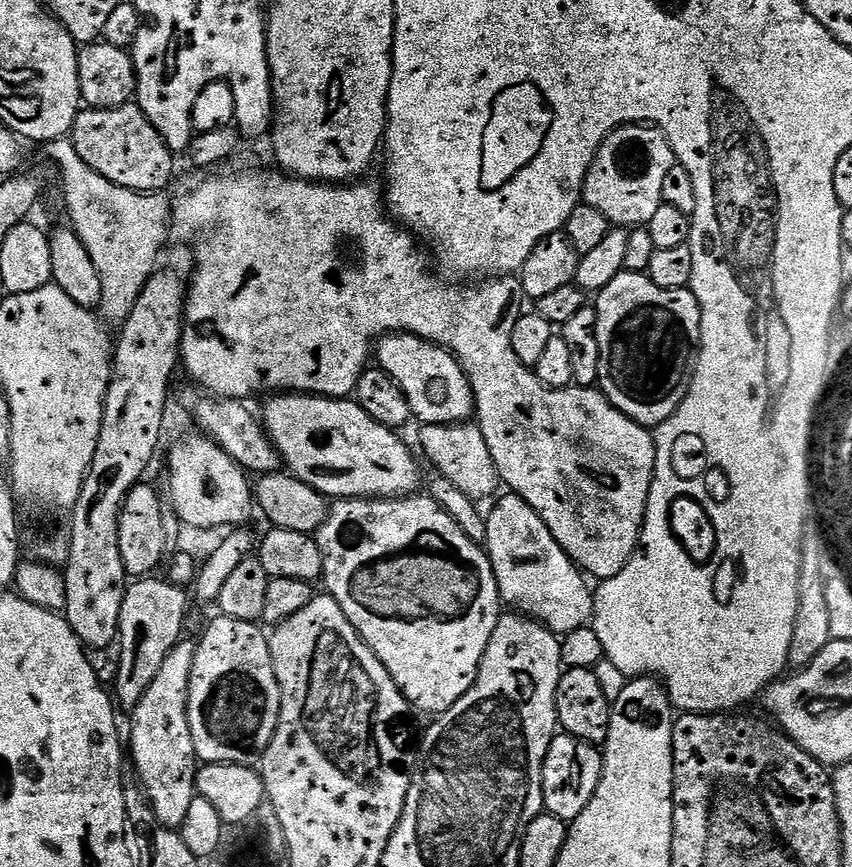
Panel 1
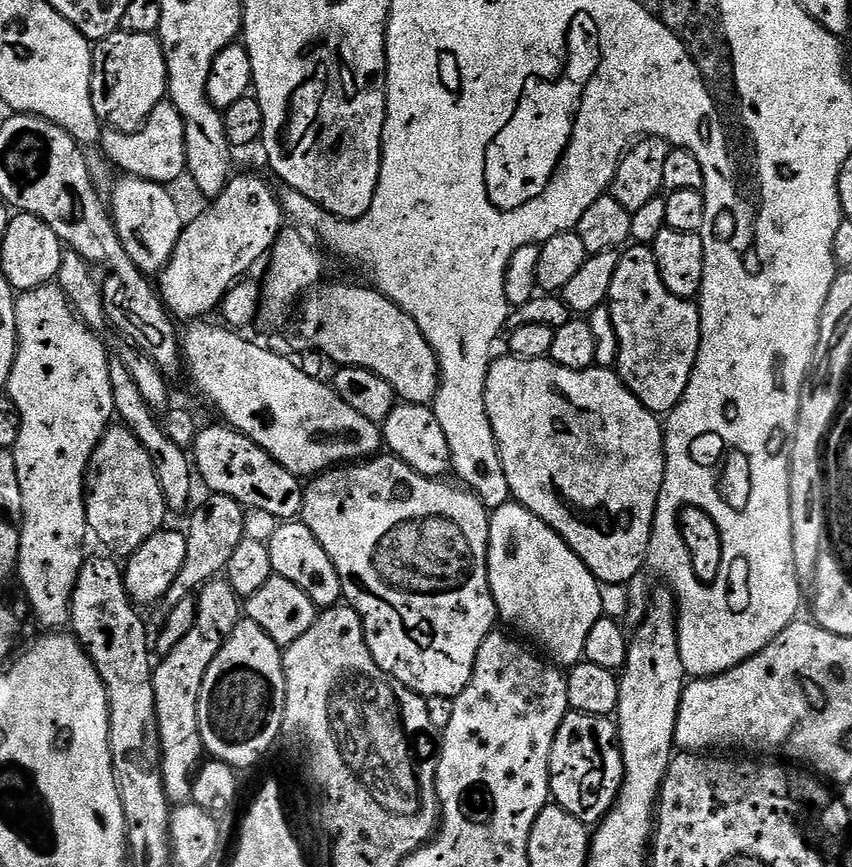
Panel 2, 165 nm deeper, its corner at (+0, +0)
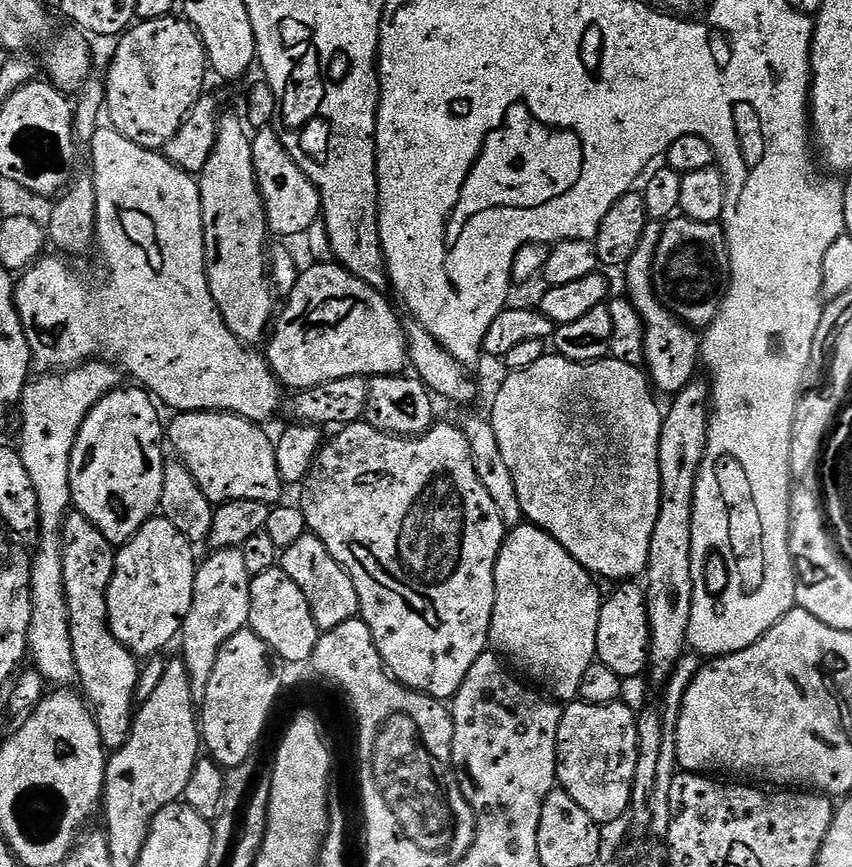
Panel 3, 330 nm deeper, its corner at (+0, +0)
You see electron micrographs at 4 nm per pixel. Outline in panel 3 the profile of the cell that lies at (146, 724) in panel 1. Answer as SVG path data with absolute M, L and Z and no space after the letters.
M217 548L199 561L194 578L194 598L190 614L186 614L184 627L178 637L179 655L190 674L193 701L203 701L210 674L214 674L214 662L224 643L243 628L250 618L250 586L253 576L246 570L239 548Z

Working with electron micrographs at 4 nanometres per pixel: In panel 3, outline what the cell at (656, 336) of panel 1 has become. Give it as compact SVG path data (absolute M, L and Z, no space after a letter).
M649 220L646 230L642 230L642 242L638 242L638 250L630 257L630 262L622 269L624 280L628 283L627 299L632 301L634 310L644 323L644 364L646 375L654 385L655 391L675 394L681 392L697 375L696 364L702 360L702 344L697 333L689 325L670 311L660 295L656 292L656 283L652 280L654 258L658 250L658 242L664 233L664 224L659 220Z

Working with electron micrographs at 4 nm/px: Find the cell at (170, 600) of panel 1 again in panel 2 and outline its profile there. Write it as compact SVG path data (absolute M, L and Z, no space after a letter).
M221 492L208 494L205 497L204 505L193 514L192 521L189 522L188 528L186 527L188 538L186 562L182 566L178 578L174 578L174 586L170 586L170 590L164 595L162 604L165 609L178 606L178 602L199 593L209 580L217 579L227 569L234 550L238 550L238 546L246 539L244 505Z

